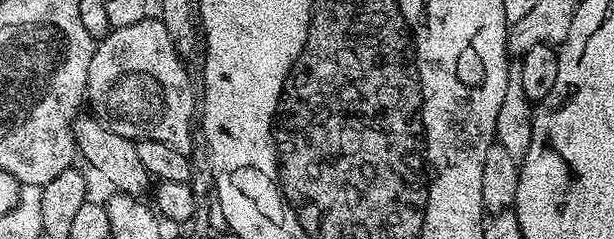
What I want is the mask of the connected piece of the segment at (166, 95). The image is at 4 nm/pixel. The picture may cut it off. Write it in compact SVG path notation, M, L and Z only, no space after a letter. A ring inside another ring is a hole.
M160 18L134 20L131 24L129 21L121 28L111 28L110 33L97 41L88 66L86 100L88 108L90 104L89 111L105 128L112 130L112 134L120 134L135 142L164 142L164 146L172 146L172 150L189 153L194 144L194 132L196 136L196 88L190 85L186 64Z

